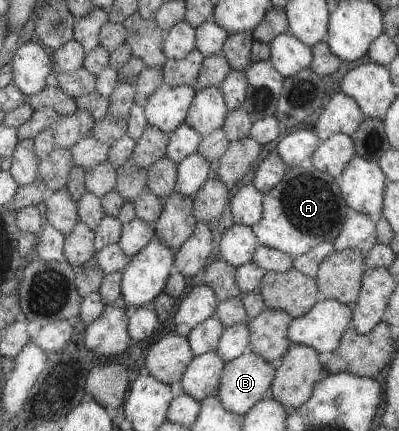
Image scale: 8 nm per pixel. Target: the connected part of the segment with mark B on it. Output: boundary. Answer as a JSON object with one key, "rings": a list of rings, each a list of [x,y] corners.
{"rings":[[[245,350],[237,358],[225,363],[219,374],[217,402],[227,412],[245,414],[259,400],[267,396],[275,364]]]}

